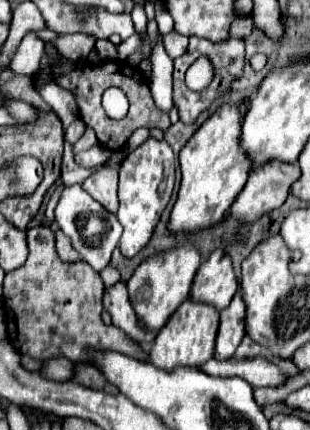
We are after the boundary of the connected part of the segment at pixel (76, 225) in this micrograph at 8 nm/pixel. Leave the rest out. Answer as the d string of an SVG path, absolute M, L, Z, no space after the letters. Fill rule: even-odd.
M82 185L64 187L62 197L58 201L58 207L56 207L56 223L72 239L74 249L78 249L82 253L84 261L96 273L100 273L110 263L110 255L116 249L120 235L122 235L122 225L118 223L118 219L112 213L106 213L106 209L98 201L94 201L82 189Z

